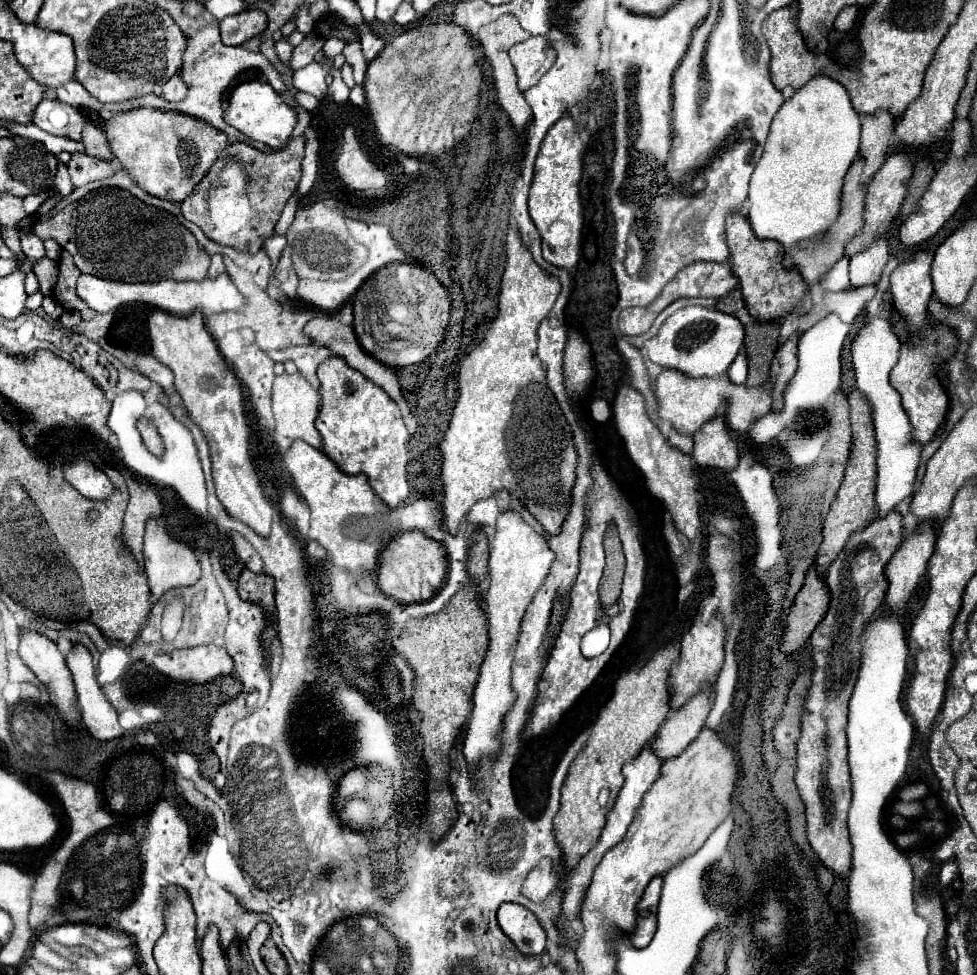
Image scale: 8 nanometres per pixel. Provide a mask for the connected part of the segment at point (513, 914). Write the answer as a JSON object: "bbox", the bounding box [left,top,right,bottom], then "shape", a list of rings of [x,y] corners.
{"bbox":[498,902,546,956],"shape":[[[506,902],[498,908],[498,924],[524,956],[538,956],[546,946],[546,934],[536,916],[524,906]]]}

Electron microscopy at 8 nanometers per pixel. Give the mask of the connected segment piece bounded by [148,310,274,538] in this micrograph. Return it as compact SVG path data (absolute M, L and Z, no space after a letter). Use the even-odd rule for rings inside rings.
M156 310L148 318L148 334L154 358L174 372L176 392L182 396L190 418L208 442L218 500L224 504L230 518L244 522L258 536L268 538L274 522L274 508L264 496L248 456L248 424L242 406L242 386L228 368L214 338L204 328L202 316L172 316L164 310Z

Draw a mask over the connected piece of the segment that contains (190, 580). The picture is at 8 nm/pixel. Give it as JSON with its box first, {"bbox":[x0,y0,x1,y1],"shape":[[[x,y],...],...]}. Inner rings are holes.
{"bbox":[144,520,200,602],"shape":[[[150,520],[146,524],[146,536],[144,536],[144,572],[148,578],[152,602],[158,602],[168,590],[180,588],[180,586],[194,586],[200,580],[200,564],[196,560],[196,554],[186,544],[174,540],[168,536],[166,528],[160,526],[156,520]]]}

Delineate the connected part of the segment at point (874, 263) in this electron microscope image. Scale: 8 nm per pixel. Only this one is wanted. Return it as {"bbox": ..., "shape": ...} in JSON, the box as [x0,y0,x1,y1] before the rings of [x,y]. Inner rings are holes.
{"bbox":[850,238,888,286],"shape":[[[880,238],[868,252],[858,252],[850,258],[850,286],[876,286],[888,262],[888,244]]]}

